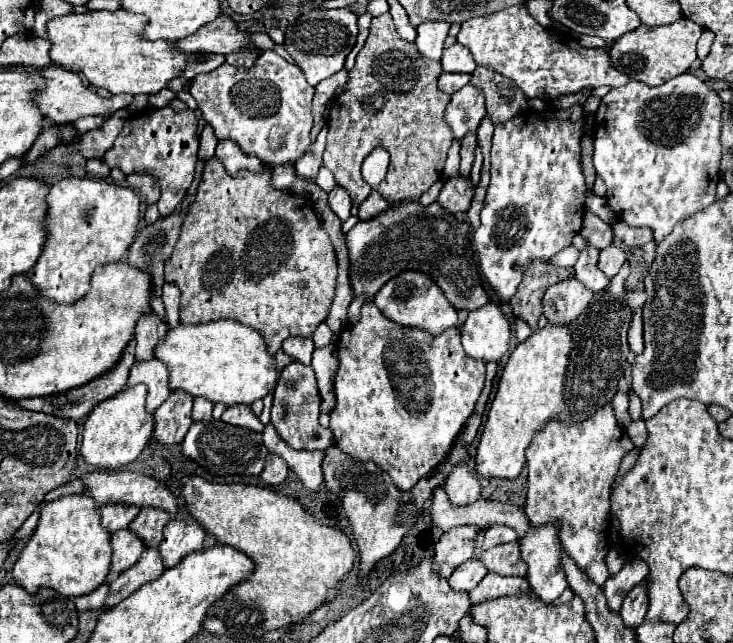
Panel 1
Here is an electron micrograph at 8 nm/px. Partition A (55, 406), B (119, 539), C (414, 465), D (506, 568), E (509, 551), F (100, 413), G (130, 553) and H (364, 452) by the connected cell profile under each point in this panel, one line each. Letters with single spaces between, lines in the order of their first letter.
A
B G
C H
D E
F

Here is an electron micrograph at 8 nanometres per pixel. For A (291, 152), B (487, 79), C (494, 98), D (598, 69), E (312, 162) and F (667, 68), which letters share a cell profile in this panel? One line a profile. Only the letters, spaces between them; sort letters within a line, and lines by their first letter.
A
B C
D
E
F

